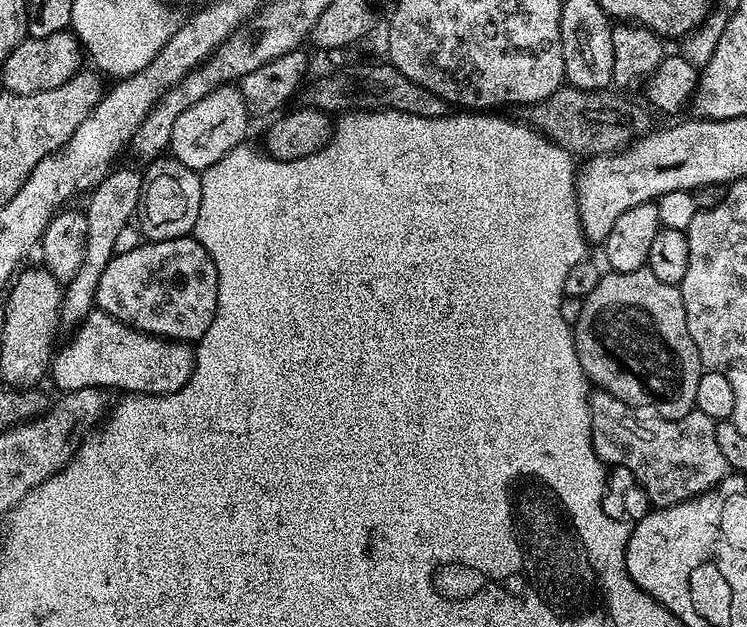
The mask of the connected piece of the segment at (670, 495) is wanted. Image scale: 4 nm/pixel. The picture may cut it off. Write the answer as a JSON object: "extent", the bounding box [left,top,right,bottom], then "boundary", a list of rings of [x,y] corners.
{"extent":[588,391,730,508],"boundary":[[[593,391],[588,398],[592,419],[592,445],[605,465],[625,468],[635,478],[646,495],[649,505],[669,508],[709,492],[724,481],[730,469],[726,457],[718,446],[717,421],[706,418],[706,414],[693,410],[677,420],[662,418],[649,408],[632,408],[626,402],[614,398],[609,392]]]}

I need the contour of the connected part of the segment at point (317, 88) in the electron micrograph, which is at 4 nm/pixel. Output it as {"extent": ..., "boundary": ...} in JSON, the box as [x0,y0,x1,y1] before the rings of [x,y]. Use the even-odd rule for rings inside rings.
{"extent":[307,62,450,120],"boundary":[[[391,62],[384,64],[360,64],[357,68],[344,68],[333,76],[324,76],[308,92],[307,103],[319,112],[347,114],[357,110],[365,112],[401,112],[424,116],[428,120],[447,117],[450,106],[430,90],[410,82]]]}

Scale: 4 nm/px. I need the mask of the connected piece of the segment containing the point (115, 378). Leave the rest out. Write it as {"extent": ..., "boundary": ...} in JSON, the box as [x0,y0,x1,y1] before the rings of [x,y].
{"extent":[50,310,196,396],"boundary":[[[93,310],[81,324],[75,325],[72,341],[61,343],[50,361],[50,380],[60,387],[61,393],[77,392],[83,388],[121,388],[124,394],[143,394],[146,396],[171,396],[190,378],[196,365],[196,353],[187,343],[179,340],[161,340],[159,336],[148,336],[145,332],[136,332],[125,324],[107,316],[106,313]]]}

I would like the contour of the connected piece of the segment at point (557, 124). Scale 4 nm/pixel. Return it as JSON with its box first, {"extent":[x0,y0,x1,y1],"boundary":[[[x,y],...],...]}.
{"extent":[531,86,650,157],"boundary":[[[561,86],[554,94],[531,105],[531,127],[547,136],[553,144],[571,152],[573,157],[609,156],[627,148],[633,140],[639,140],[650,128],[630,101],[615,94],[620,95],[612,90],[587,92],[581,88]]]}

